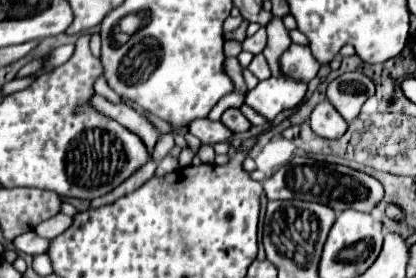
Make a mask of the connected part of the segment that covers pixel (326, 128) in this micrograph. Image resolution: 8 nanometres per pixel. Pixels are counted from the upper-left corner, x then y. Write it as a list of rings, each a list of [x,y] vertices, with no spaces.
[[[321,102],[315,106],[309,118],[311,130],[321,138],[341,138],[347,132],[347,122],[337,114],[337,110],[331,106],[331,102]]]

